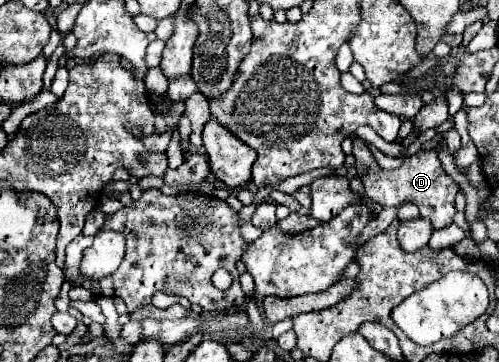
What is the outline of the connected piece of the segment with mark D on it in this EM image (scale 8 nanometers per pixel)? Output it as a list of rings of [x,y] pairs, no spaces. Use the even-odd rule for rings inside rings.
[[[359,138],[353,140],[353,156],[357,160],[357,170],[363,178],[367,198],[371,198],[373,202],[377,202],[381,206],[397,206],[397,204],[403,204],[403,202],[411,202],[419,208],[423,218],[431,220],[435,230],[441,230],[441,228],[447,228],[449,224],[453,224],[455,194],[459,192],[459,186],[443,170],[435,148],[429,150],[429,152],[417,152],[417,154],[405,158],[403,164],[395,170],[379,168],[371,150],[369,150],[369,146]],[[363,170],[369,170],[369,172],[363,174]]]

